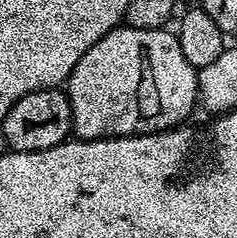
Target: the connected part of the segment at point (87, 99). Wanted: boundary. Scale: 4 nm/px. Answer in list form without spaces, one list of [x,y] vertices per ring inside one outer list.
[[[124,24],[109,30],[81,59],[67,77],[65,92],[71,104],[71,132],[78,140],[96,141],[106,137],[132,137],[138,133],[160,133],[186,122],[199,97],[196,70],[185,59],[181,43],[170,28],[135,29]]]

